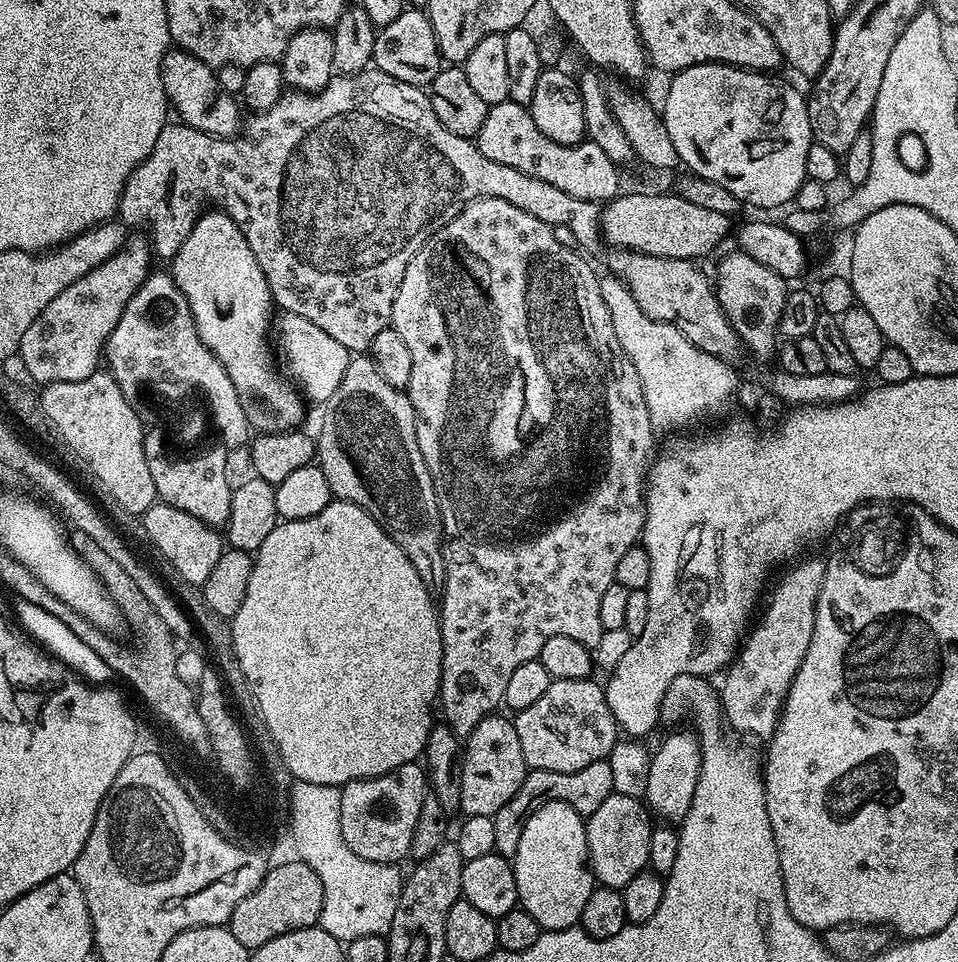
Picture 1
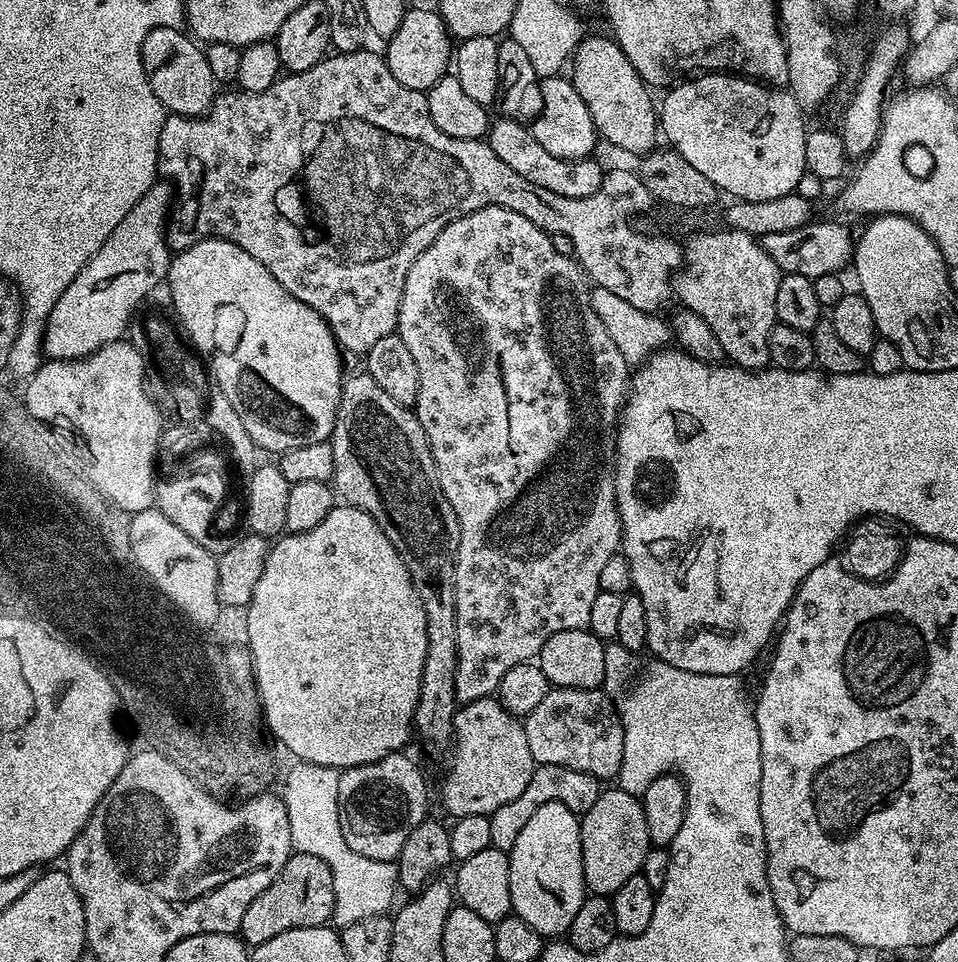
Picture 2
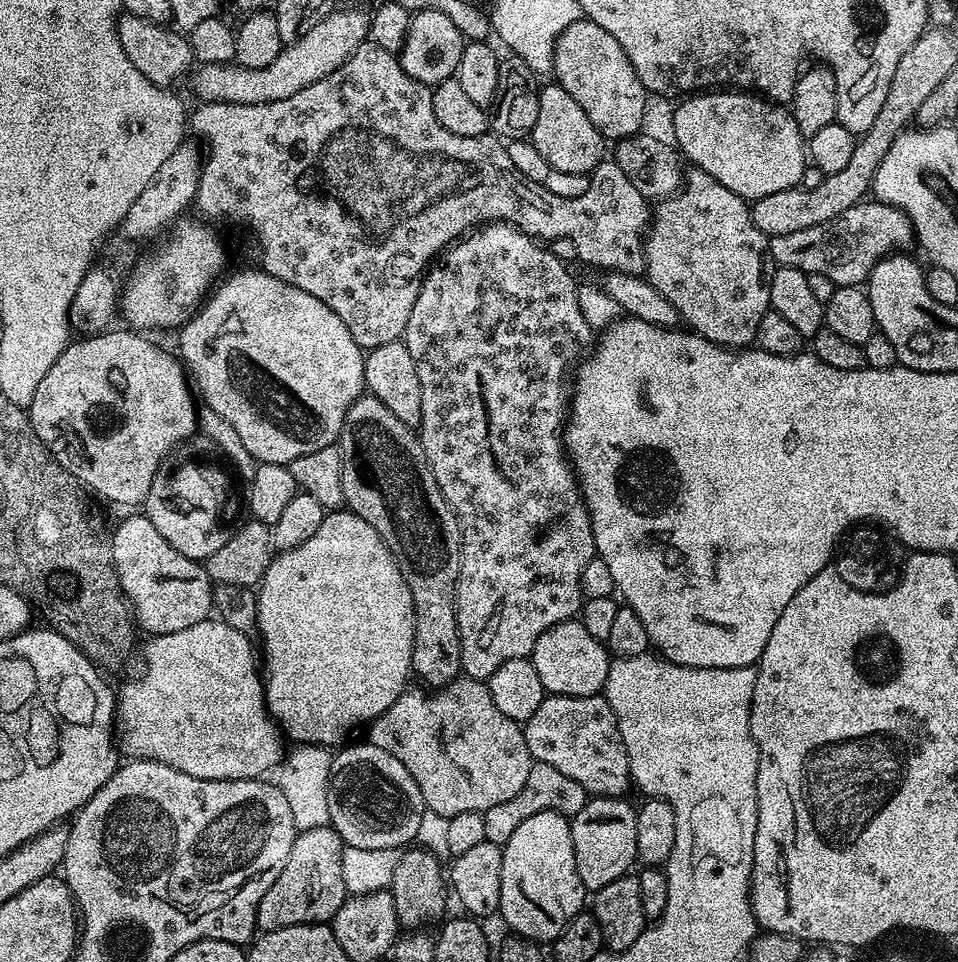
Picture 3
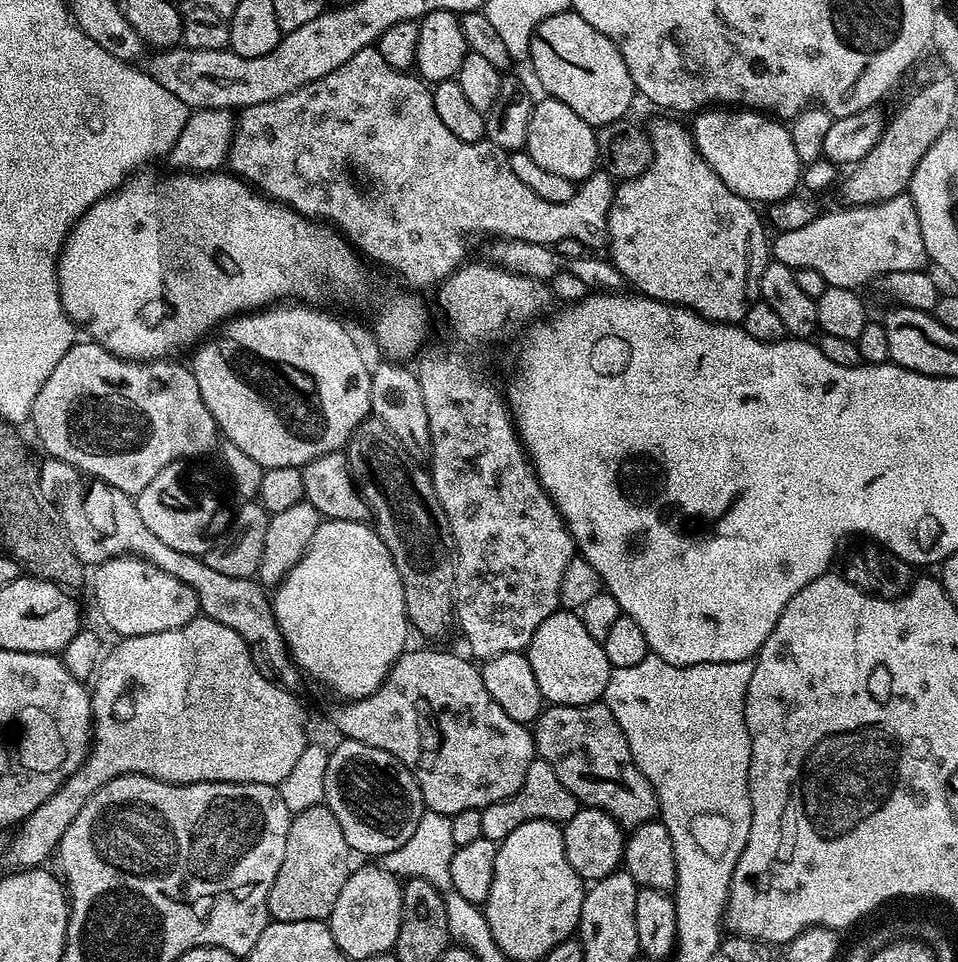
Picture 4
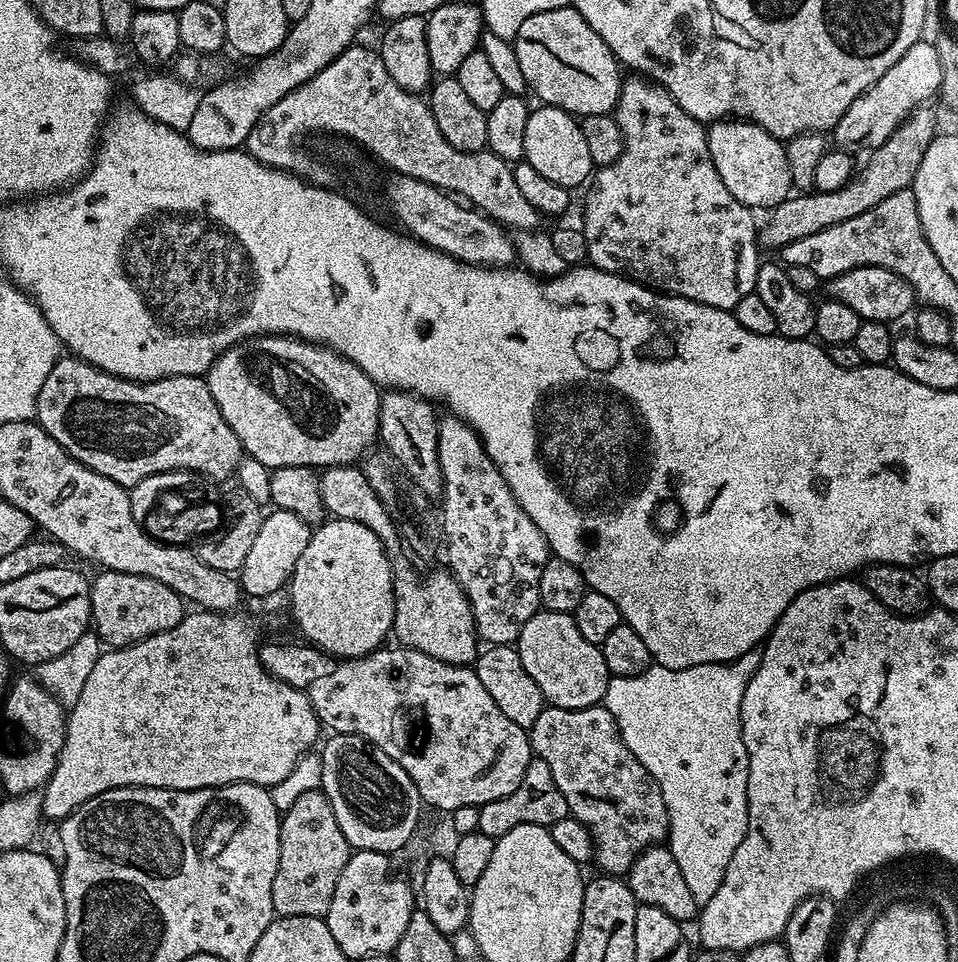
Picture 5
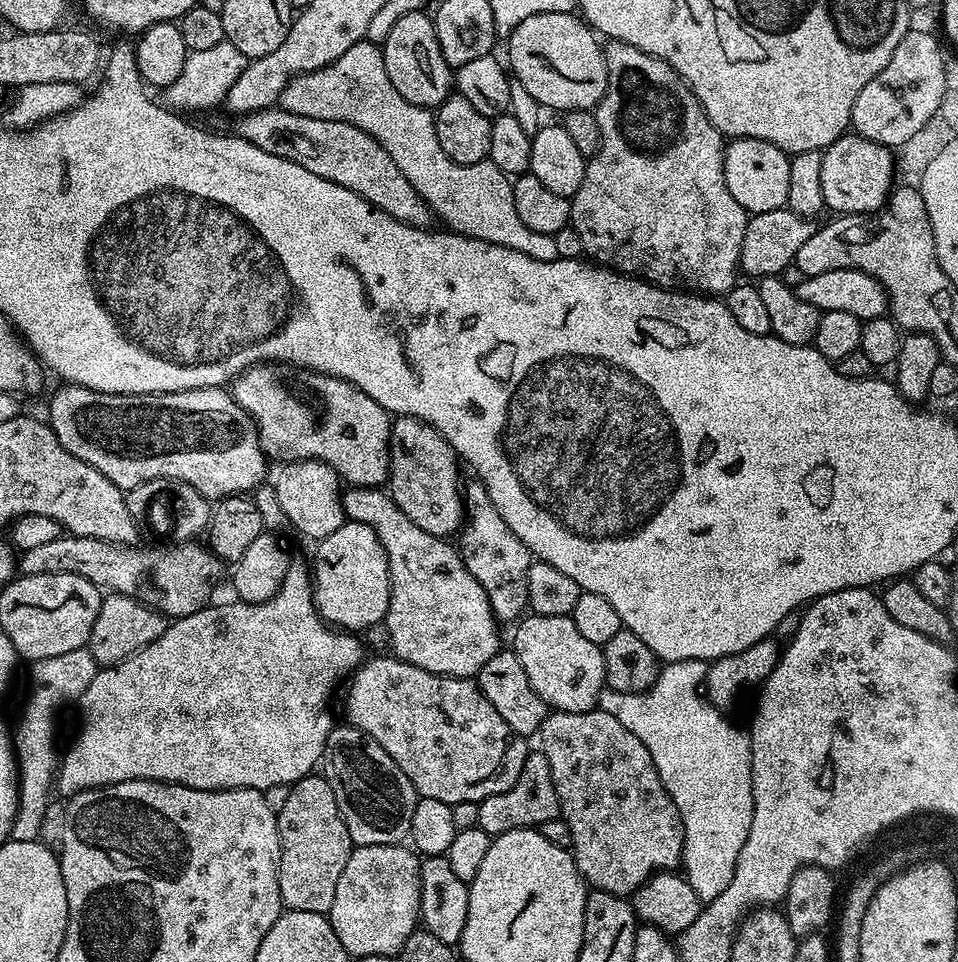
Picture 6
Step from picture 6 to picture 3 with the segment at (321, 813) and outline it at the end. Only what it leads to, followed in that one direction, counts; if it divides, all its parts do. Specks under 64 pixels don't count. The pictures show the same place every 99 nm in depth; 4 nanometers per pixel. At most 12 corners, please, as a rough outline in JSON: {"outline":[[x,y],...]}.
{"outline":[[305,828],[256,911],[261,933],[331,921],[344,839]]}

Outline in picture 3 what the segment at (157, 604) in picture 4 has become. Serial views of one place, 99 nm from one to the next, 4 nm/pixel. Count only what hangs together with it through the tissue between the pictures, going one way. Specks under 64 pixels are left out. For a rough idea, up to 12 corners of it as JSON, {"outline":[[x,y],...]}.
{"outline":[[143,514],[110,532],[134,620],[152,636],[209,619],[214,581]]}

